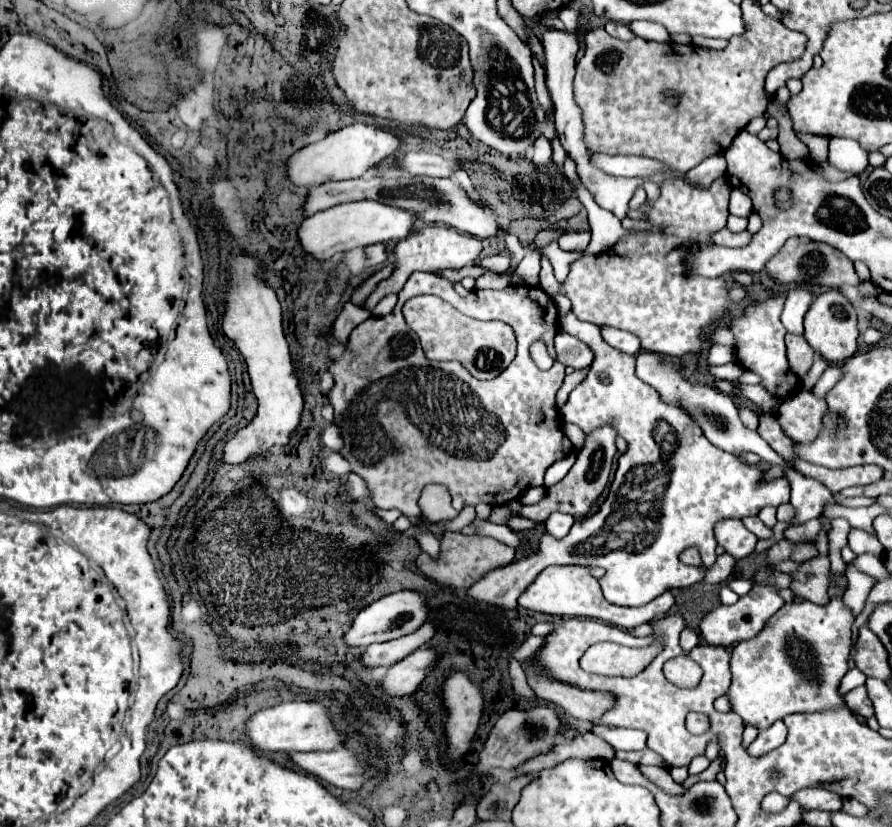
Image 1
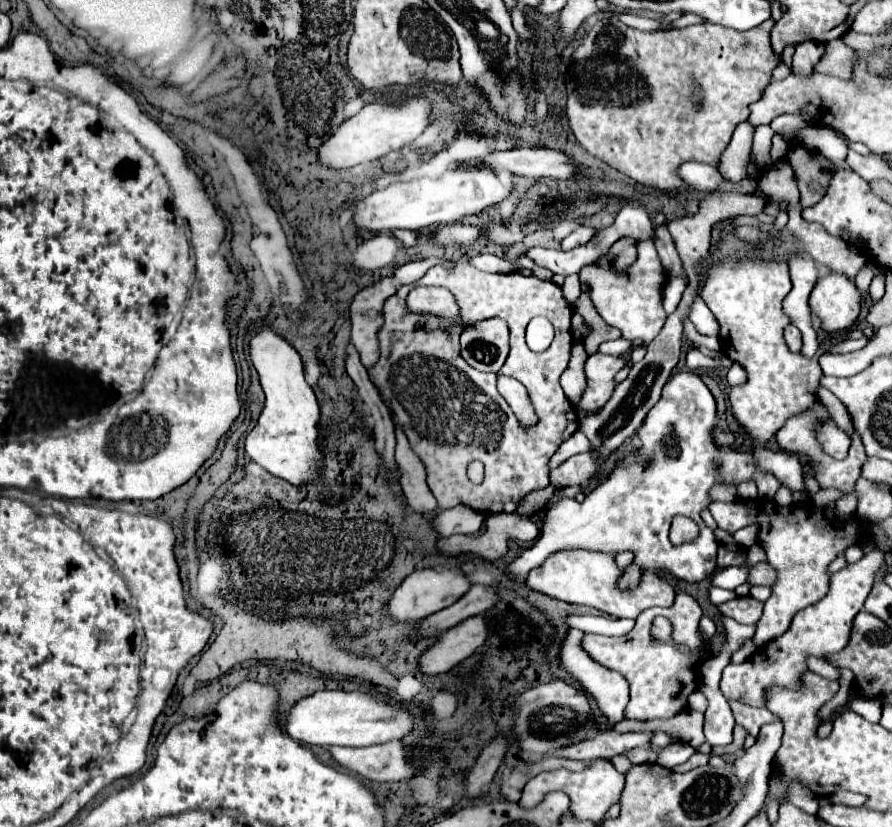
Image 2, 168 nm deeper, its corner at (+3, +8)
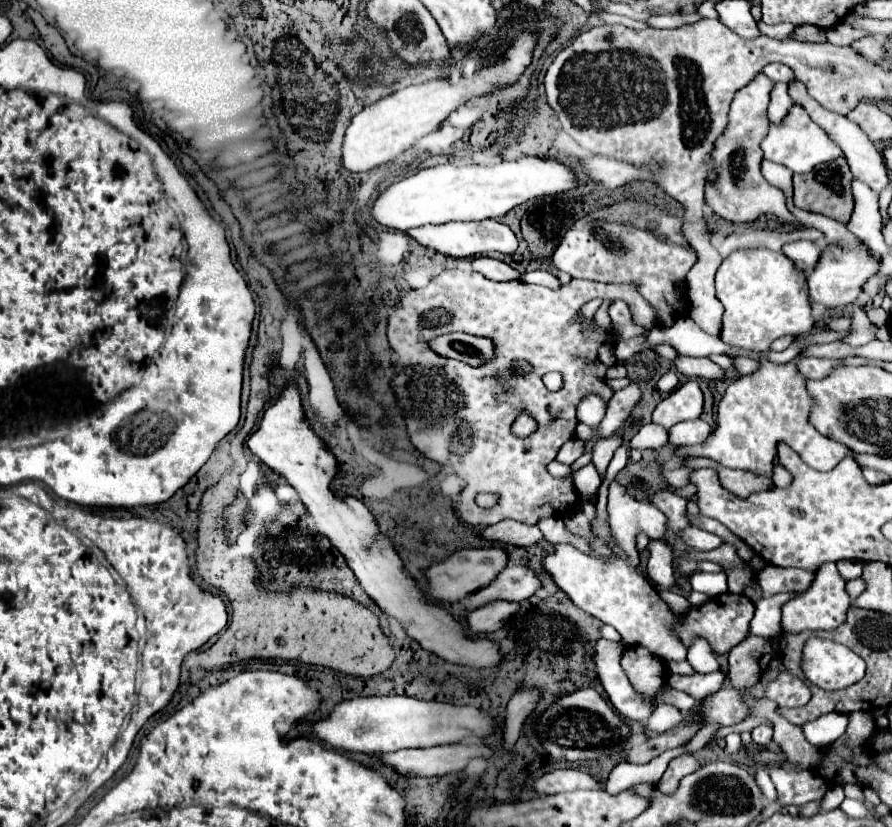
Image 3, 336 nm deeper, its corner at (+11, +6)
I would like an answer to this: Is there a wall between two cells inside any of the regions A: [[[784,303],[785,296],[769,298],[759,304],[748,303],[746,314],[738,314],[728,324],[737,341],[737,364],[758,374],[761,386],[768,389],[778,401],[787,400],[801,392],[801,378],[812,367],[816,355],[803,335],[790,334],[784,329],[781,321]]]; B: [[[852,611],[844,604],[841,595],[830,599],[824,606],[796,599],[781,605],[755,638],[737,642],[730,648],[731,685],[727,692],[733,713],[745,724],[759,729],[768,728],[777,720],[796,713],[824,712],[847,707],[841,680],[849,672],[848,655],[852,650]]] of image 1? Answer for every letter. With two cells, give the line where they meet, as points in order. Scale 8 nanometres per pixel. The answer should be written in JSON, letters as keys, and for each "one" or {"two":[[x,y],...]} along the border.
{"A":{"two":[[787,333],[784,336],[787,364],[789,369],[800,379]]},"B":"one"}

